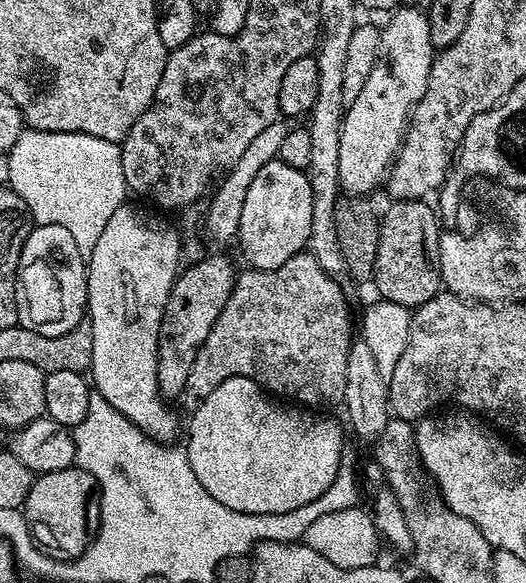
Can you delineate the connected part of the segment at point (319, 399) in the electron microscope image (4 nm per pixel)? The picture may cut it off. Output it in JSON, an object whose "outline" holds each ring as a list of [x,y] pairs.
{"outline":[[[314,253],[289,257],[289,261],[277,269],[240,270],[235,277],[233,293],[229,293],[229,301],[225,301],[221,317],[217,317],[217,325],[209,329],[209,337],[205,337],[205,345],[201,345],[197,361],[193,361],[193,369],[189,369],[189,381],[185,381],[181,396],[187,411],[195,412],[217,385],[234,375],[251,378],[272,396],[307,409],[331,409],[327,407],[334,403],[342,404],[353,336],[351,311],[347,308],[347,299],[339,288],[339,282],[336,276],[321,269]]]}

